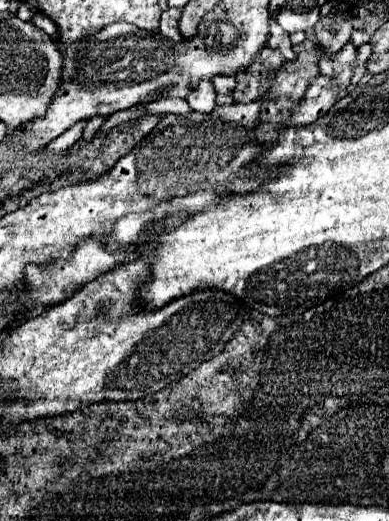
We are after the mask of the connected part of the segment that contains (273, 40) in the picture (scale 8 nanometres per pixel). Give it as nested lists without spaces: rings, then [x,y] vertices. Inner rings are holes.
[[[273,19],[269,21],[269,25],[271,25],[271,33],[269,33],[267,45],[269,45],[271,49],[277,49],[287,61],[293,61],[295,53],[293,53],[293,49],[291,49],[289,33],[285,33],[285,31],[281,29],[281,25],[277,25],[277,21],[273,21]]]

